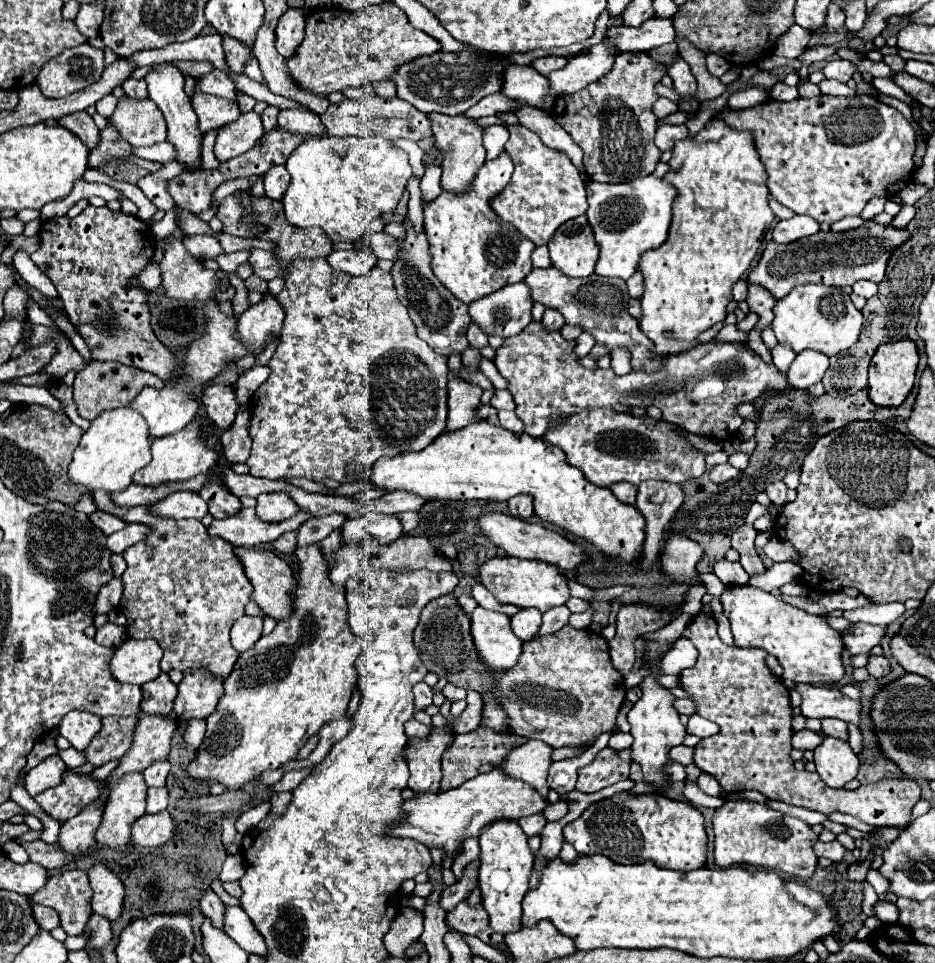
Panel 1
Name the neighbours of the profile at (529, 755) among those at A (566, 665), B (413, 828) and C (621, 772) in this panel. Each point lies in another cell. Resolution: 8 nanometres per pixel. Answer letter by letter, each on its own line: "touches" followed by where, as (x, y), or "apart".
A: touches (542, 741)
B: touches (522, 781)
C: apart

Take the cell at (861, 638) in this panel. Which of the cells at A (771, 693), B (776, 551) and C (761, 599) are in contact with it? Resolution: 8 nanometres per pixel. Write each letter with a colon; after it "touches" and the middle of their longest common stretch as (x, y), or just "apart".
A: apart
B: apart
C: touches (841, 640)

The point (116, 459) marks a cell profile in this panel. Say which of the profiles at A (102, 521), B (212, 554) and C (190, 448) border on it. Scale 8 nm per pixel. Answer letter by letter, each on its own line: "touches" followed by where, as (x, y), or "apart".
A: apart
B: touches (102, 490)
C: touches (146, 464)

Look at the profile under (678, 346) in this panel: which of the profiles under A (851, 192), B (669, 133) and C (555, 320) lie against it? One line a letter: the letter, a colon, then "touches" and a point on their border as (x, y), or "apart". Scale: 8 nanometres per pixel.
A: touches (754, 145)
B: touches (678, 140)
C: apart

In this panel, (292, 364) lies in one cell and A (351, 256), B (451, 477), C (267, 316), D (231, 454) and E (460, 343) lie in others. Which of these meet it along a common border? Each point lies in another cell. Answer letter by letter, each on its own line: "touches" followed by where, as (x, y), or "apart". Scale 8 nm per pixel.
A: touches (347, 273)
B: touches (404, 450)
C: touches (283, 314)
D: touches (250, 432)
E: touches (412, 319)

